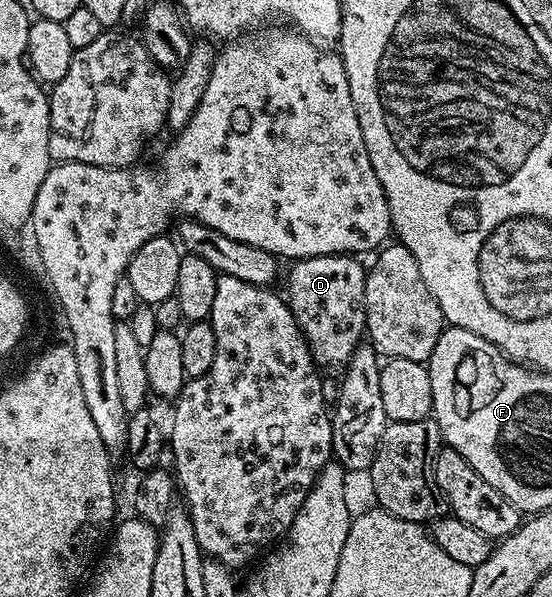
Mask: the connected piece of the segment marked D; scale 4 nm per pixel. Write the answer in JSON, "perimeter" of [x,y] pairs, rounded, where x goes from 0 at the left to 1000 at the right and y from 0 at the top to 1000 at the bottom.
{"perimeter":[[[589,425],[587,429],[565,429],[563,432],[543,432],[524,441],[525,454],[516,454],[514,472],[518,466],[518,486],[514,484],[514,497],[520,513],[525,514],[525,523],[536,543],[547,551],[547,561],[554,566],[554,575],[562,580],[562,595],[567,596],[571,608],[578,615],[614,613],[625,615],[634,598],[639,596],[641,586],[659,571],[663,559],[663,511],[659,509],[659,482],[663,481],[663,454],[661,444],[654,446],[650,434],[638,425]]]}

